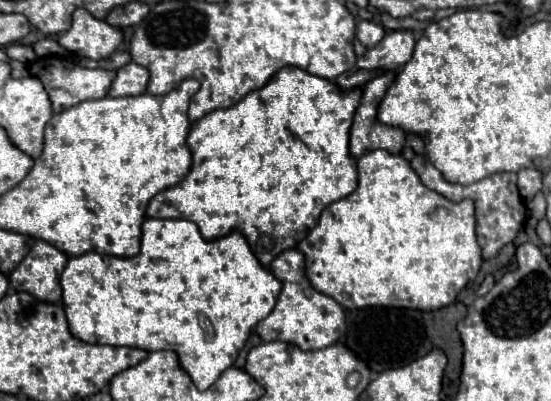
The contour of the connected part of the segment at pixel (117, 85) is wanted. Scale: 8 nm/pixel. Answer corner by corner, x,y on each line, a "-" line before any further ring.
129,62
127,66
117,70
117,76
111,84
109,94
111,96
137,96
147,90
147,84
149,84
149,70
145,66

